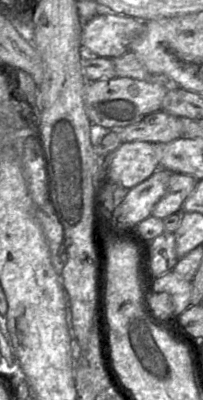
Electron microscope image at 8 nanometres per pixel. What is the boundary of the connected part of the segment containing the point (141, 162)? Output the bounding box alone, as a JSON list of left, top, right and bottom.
[107,141,158,190]

